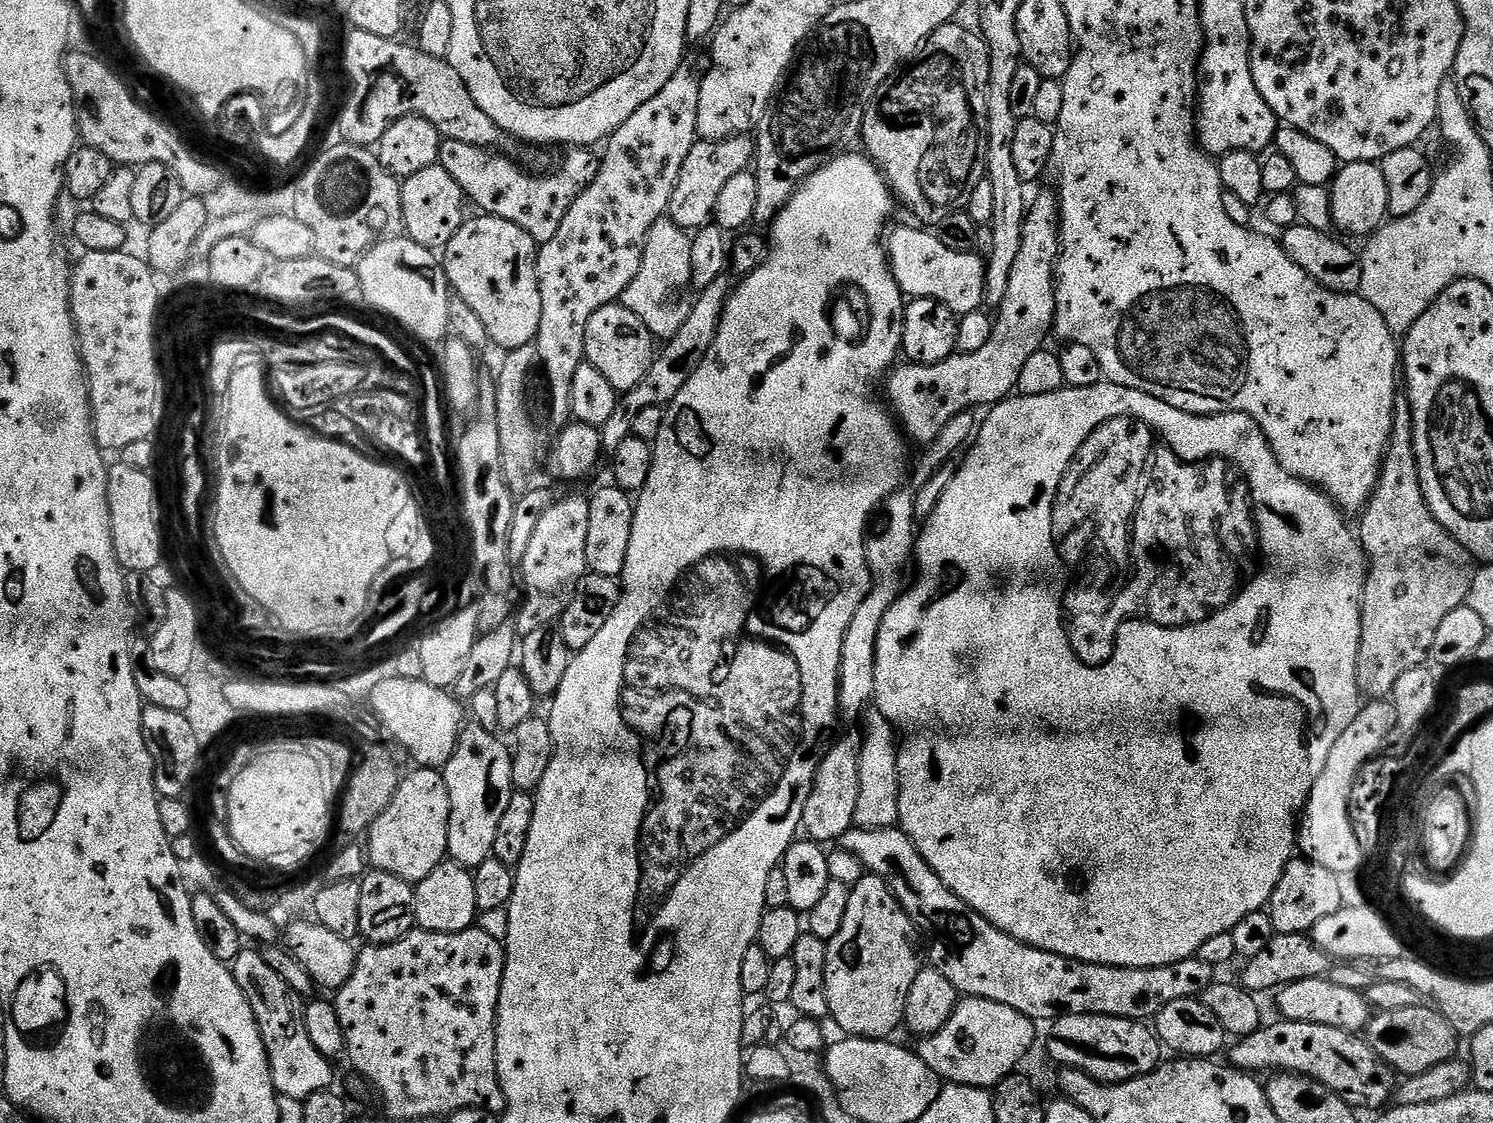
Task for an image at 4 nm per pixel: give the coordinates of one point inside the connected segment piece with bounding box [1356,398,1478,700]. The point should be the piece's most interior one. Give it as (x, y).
(1417, 572)

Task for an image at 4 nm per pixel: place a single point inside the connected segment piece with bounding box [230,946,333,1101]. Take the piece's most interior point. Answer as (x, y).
(297, 1070)

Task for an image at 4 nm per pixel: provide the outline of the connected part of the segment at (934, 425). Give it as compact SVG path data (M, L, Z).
M1044 192L1028 205L1028 213L1022 226L1022 247L1018 250L1018 259L1014 262L1010 274L1010 290L1000 303L994 316L992 333L986 346L974 350L974 354L961 352L946 358L937 364L913 364L904 362L887 377L886 400L890 405L905 437L913 445L927 446L932 443L950 418L969 410L977 410L983 404L995 406L1001 400L1007 400L1016 392L1018 374L1022 374L1022 365L1030 359L1030 354L1045 347L1044 339L1050 336L1056 322L1056 262L1060 259L1060 202L1055 195Z

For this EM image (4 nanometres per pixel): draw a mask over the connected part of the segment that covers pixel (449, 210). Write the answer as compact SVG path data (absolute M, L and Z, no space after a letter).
M439 163L432 164L426 170L418 170L418 174L403 177L400 193L402 194L402 218L407 239L418 242L418 246L433 250L443 250L458 234L464 225L466 213L464 204L466 197L462 186L446 174Z

